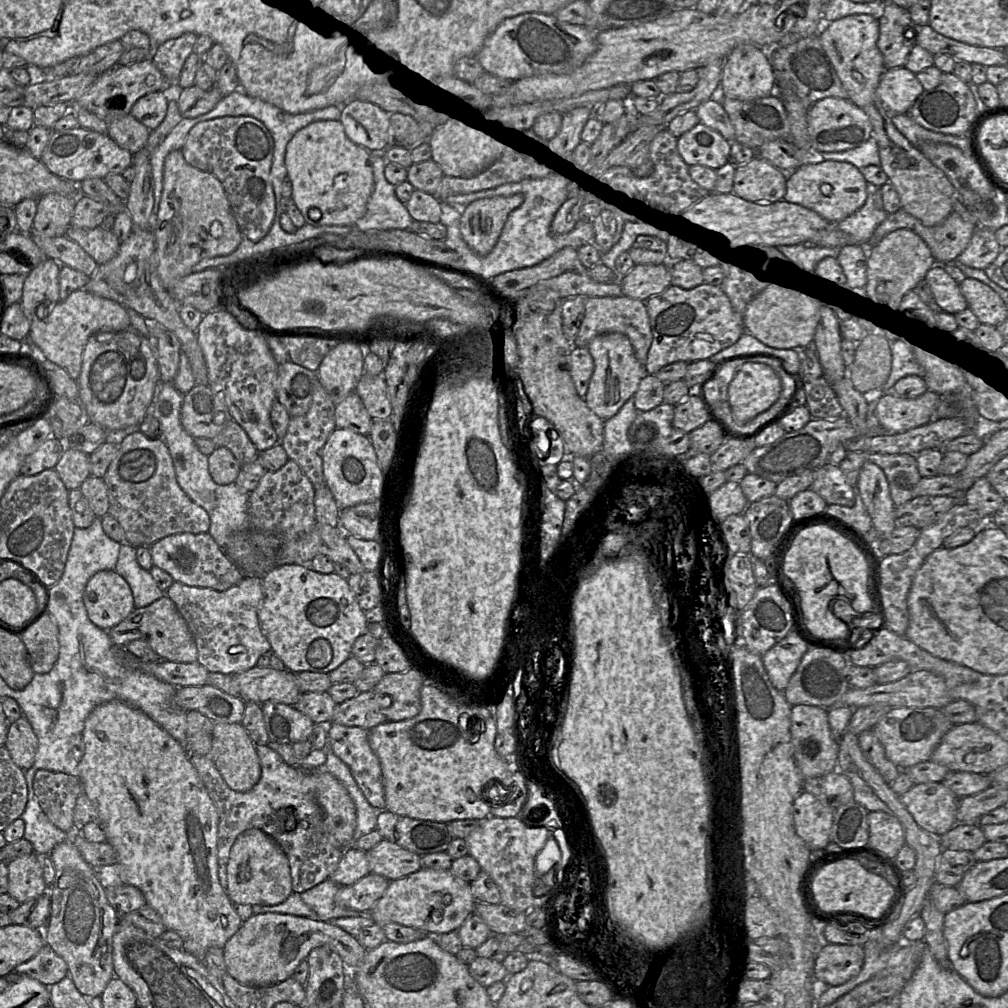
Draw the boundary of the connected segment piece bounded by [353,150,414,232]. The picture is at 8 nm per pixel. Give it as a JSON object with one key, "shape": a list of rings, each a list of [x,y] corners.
{"shape":[[[369,151],[373,168],[374,189],[370,195],[366,212],[356,221],[353,228],[360,231],[408,229],[414,221],[395,195],[395,186],[384,175],[386,159],[380,151]]]}

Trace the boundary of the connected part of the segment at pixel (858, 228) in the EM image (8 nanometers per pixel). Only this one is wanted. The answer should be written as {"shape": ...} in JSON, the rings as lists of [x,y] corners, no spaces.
{"shape":[[[871,187],[865,204],[855,213],[837,223],[840,230],[857,240],[855,245],[870,247],[875,229],[888,217],[880,187]]]}

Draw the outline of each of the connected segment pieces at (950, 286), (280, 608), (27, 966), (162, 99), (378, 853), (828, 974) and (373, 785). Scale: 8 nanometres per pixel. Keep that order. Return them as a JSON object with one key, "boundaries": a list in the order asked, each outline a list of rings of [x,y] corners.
{"boundaries":[[[[936,264],[926,274],[925,280],[931,287],[936,299],[936,305],[941,311],[949,311],[960,315],[968,308],[960,284],[945,270],[944,265]]],[[[282,565],[267,572],[262,580],[263,600],[258,610],[259,625],[271,651],[292,673],[329,673],[351,657],[355,640],[367,633],[365,612],[360,608],[347,580],[333,573],[321,574],[302,565]]],[[[45,944],[31,959],[17,965],[15,972],[40,981],[48,987],[69,975],[67,963]]],[[[152,92],[141,97],[132,107],[130,115],[150,131],[155,130],[164,120],[170,95]]],[[[386,839],[367,851],[371,873],[389,881],[403,878],[421,869],[421,856]]],[[[827,944],[816,956],[814,978],[827,986],[838,986],[857,977],[863,965],[863,946]]],[[[340,724],[327,725],[327,748],[329,748],[349,768],[368,803],[377,811],[385,810],[384,785],[378,757],[370,748],[369,730]]]]}

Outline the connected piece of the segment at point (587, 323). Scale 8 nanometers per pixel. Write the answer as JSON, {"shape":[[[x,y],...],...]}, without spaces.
{"shape":[[[625,295],[617,297],[588,297],[585,303],[585,314],[574,344],[588,347],[590,341],[599,334],[621,333],[631,342],[637,360],[644,366],[652,336],[645,301],[635,300]]]}

